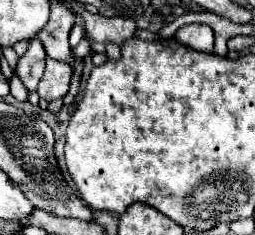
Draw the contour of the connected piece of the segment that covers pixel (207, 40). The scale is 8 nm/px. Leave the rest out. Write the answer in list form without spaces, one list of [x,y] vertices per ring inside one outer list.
[[[187,24],[187,26],[181,26],[175,32],[175,38],[181,44],[191,46],[191,48],[201,50],[201,52],[211,52],[213,50],[213,30],[207,24]]]

